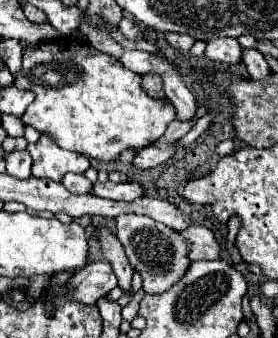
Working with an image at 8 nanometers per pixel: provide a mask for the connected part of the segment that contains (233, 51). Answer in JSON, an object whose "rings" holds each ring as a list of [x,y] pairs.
{"rings":[[[216,39],[206,45],[206,57],[218,63],[236,65],[242,61],[242,45],[238,39]]]}

